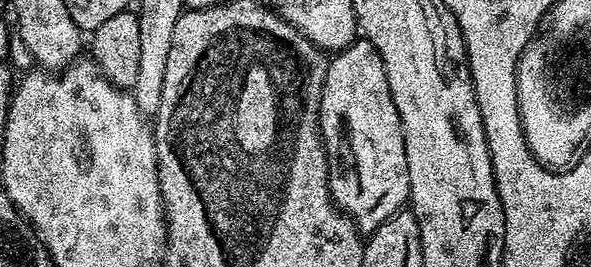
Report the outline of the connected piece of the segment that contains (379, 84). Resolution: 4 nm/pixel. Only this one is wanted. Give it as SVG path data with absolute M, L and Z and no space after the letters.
M359 37L351 46L337 51L327 61L326 70L340 70L344 74L344 82L360 82L362 84L362 102L366 106L366 120L362 126L318 126L322 133L322 147L326 149L326 163L330 169L330 195L334 197L334 205L347 214L357 230L363 235L370 235L384 220L388 220L403 209L410 200L410 181L408 180L408 156L404 152L404 132L400 124L400 112L396 112L396 104L392 100L392 88L388 88L388 72L384 72L384 60L380 60L380 52L368 39Z

